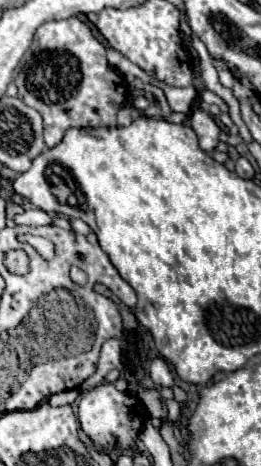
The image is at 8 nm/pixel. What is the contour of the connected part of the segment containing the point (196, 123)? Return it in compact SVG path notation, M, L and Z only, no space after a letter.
M202 108L192 110L190 126L198 134L200 148L204 152L212 152L218 146L218 142L220 142L220 128L218 128L218 124L214 122L214 118L208 112L204 112Z

